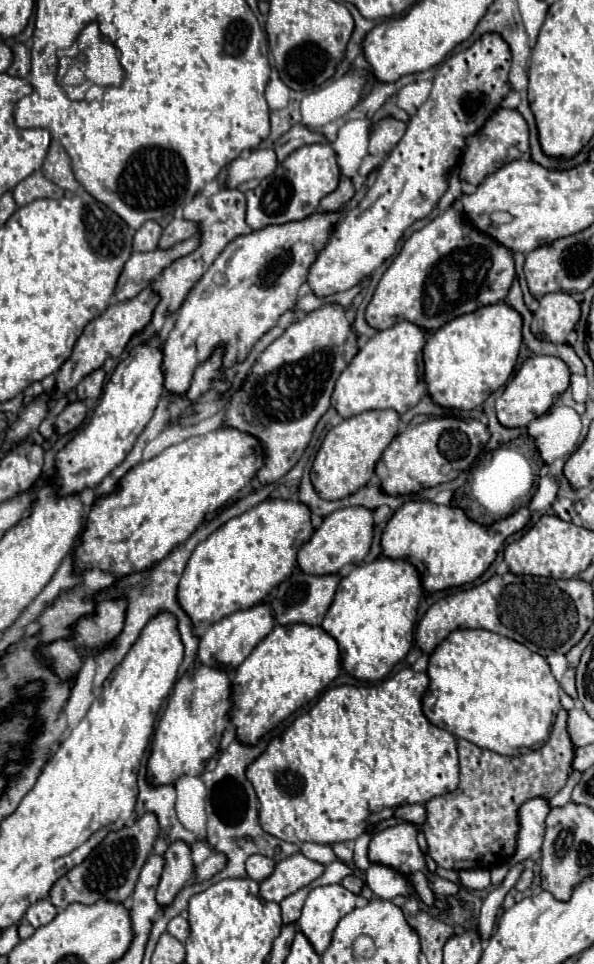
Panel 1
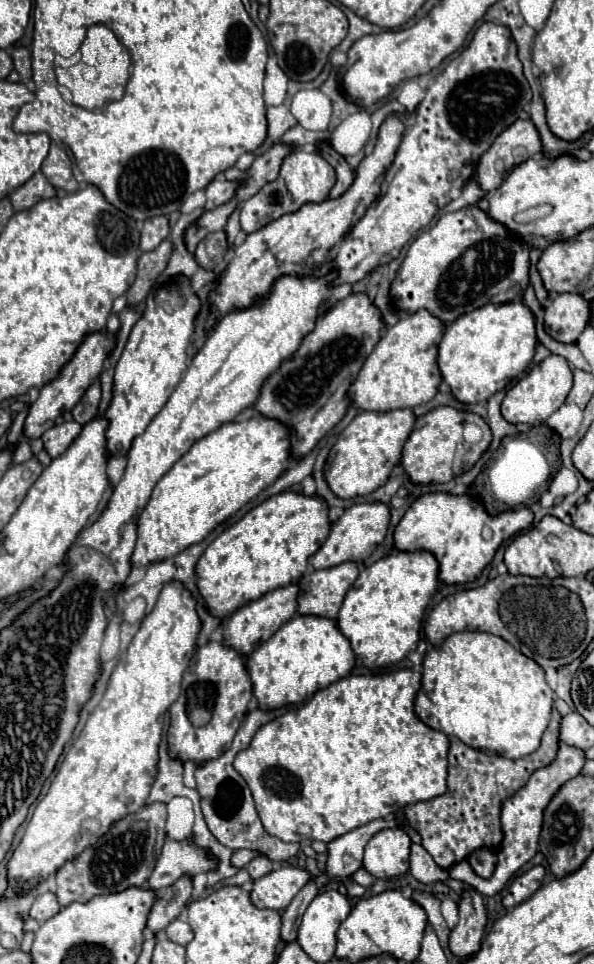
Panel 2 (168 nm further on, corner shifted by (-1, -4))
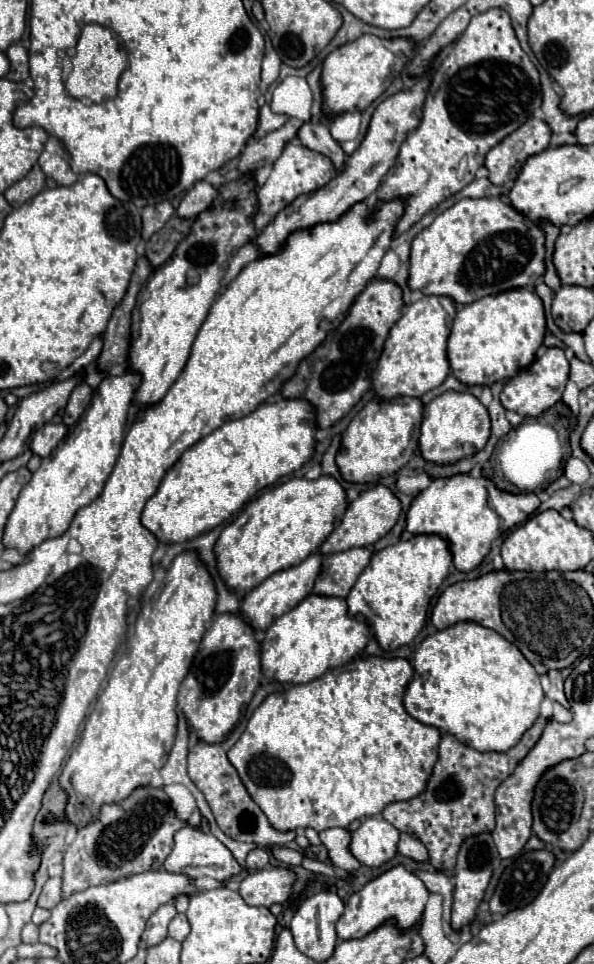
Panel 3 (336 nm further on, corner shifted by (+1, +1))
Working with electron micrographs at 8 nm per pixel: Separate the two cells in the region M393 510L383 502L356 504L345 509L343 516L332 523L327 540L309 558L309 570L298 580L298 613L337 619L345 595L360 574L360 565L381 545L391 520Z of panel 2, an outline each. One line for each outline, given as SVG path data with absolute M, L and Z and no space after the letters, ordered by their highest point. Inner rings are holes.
M383 502L353 503L352 506L345 509L343 516L340 516L336 522L332 523L327 540L309 558L309 568L317 570L332 568L349 561L361 565L365 558L371 556L374 549L382 544L387 529L393 522L389 522L391 514L394 514L393 510L390 510L389 505L383 504Z
M352 561L343 562L343 564L338 564L332 568L307 570L301 579L298 580L298 586L300 586L298 613L337 619L345 595L347 595L349 588L357 580L360 571L360 564Z

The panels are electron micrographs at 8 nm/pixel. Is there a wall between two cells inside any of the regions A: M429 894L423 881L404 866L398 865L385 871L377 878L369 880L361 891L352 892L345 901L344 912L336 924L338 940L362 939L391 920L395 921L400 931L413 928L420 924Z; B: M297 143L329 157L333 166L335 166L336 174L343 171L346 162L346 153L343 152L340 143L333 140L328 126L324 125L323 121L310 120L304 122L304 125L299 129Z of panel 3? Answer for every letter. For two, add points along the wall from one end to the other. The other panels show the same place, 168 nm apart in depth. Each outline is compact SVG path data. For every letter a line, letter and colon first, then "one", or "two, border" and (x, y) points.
A: one
B: one

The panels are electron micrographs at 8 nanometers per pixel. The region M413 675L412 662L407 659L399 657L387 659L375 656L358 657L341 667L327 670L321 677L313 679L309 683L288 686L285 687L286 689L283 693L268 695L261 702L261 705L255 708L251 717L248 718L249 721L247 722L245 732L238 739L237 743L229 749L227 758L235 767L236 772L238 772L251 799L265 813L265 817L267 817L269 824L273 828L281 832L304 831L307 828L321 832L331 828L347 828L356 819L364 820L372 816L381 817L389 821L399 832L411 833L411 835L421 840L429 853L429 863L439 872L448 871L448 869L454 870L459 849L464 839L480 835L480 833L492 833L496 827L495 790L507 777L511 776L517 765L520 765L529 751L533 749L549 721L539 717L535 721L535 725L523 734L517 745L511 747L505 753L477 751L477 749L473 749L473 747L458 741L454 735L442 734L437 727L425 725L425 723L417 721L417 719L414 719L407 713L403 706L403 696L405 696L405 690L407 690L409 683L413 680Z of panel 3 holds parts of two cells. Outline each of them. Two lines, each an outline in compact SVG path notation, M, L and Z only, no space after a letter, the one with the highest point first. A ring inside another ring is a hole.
M375 656L358 657L341 667L327 670L321 677L313 679L309 683L288 686L285 687L283 693L268 695L261 702L261 705L255 708L251 717L248 718L245 732L237 743L229 749L227 758L238 772L251 799L265 813L265 817L273 828L281 832L304 831L307 828L315 829L318 832L331 828L347 828L356 819L364 820L372 816L379 817L384 807L390 803L407 801L407 799L425 793L429 777L433 774L435 763L439 758L438 749L442 732L439 732L437 727L431 727L431 725L425 725L425 723L417 721L407 713L403 706L403 696L405 696L405 690L407 690L409 683L413 680L413 675L412 662L407 659L399 657L387 659Z
M539 717L523 734L517 745L505 753L482 752L458 741L454 735L442 734L439 758L425 793L407 801L390 803L379 817L389 821L399 832L411 833L421 840L429 853L429 863L436 871L454 870L464 839L480 833L492 833L496 827L495 790L521 764L539 741L549 721Z

